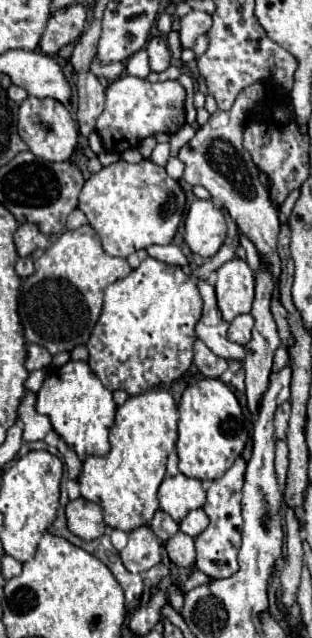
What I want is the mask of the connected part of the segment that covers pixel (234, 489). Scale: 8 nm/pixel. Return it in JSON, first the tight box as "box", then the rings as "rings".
{"box":[196,457,246,579],"rings":[[[242,457],[236,459],[236,463],[228,469],[228,473],[220,479],[214,479],[212,485],[206,491],[206,503],[204,511],[210,519],[210,525],[204,533],[196,537],[200,543],[200,557],[202,557],[202,573],[208,573],[210,579],[230,577],[234,571],[238,571],[236,555],[240,549],[240,533],[242,533],[242,515],[240,515],[240,499],[242,499],[242,485],[244,485],[244,469],[246,463]]]}

